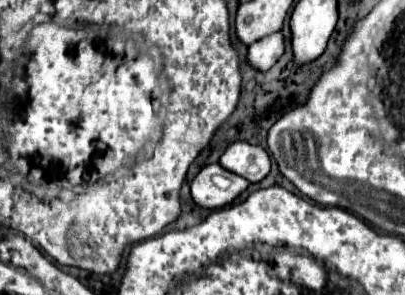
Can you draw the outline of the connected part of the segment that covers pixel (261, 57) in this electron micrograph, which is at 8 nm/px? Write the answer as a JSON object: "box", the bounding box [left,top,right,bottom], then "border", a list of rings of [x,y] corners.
{"box":[249,31,285,71],"border":[[[275,31],[259,41],[255,41],[253,45],[249,45],[249,63],[259,69],[259,71],[265,71],[269,69],[285,51],[285,35],[283,31]]]}

